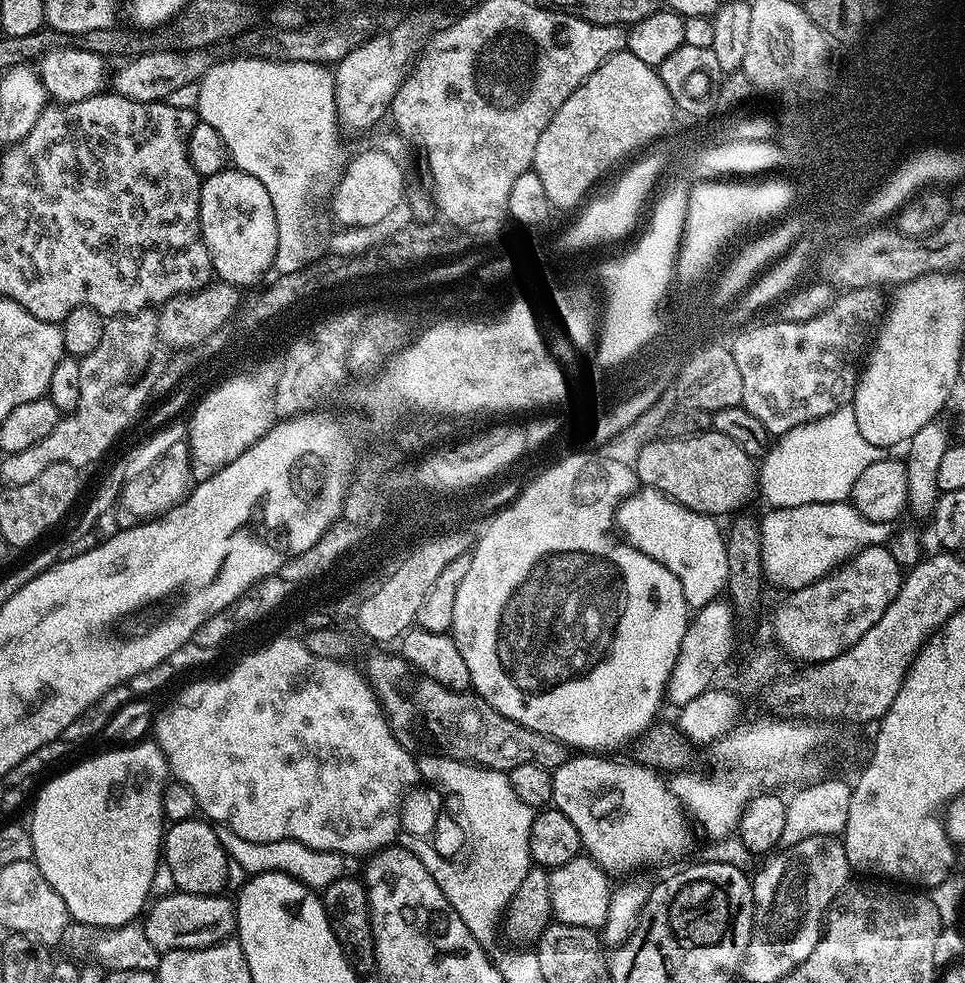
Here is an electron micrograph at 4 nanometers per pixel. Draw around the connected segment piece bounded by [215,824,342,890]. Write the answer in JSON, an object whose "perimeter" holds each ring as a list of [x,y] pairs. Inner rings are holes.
{"perimeter":[[[225,824],[215,825],[217,834],[224,851],[231,860],[238,862],[248,874],[257,876],[263,872],[281,872],[298,882],[302,882],[310,889],[323,890],[329,888],[342,875],[340,869],[341,853],[330,850],[314,850],[302,842],[293,840],[279,840],[278,842],[246,842],[246,838],[238,838]]]}

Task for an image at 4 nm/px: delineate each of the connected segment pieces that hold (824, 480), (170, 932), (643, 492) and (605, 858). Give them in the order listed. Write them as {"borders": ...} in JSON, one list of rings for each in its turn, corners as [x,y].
{"borders":[[[[845,406],[779,437],[762,457],[758,492],[769,500],[772,508],[847,501],[858,474],[881,458],[882,449],[862,438],[854,410]]],[[[175,890],[168,896],[153,899],[142,920],[150,946],[156,947],[163,954],[179,948],[190,950],[223,944],[236,930],[236,906],[229,897],[228,900],[226,897],[224,894],[203,896]]],[[[641,487],[616,507],[615,527],[632,547],[654,562],[664,564],[682,586],[689,609],[699,610],[728,587],[728,546],[715,528],[713,517],[690,510],[653,488]]],[[[576,754],[552,772],[552,804],[562,814],[566,814],[570,822],[574,822],[581,849],[609,874],[632,872],[635,868],[660,864],[663,860],[672,860],[682,855],[688,848],[690,820],[684,805],[673,794],[665,777],[643,764],[623,764],[620,760],[603,758],[600,754]]]]}

